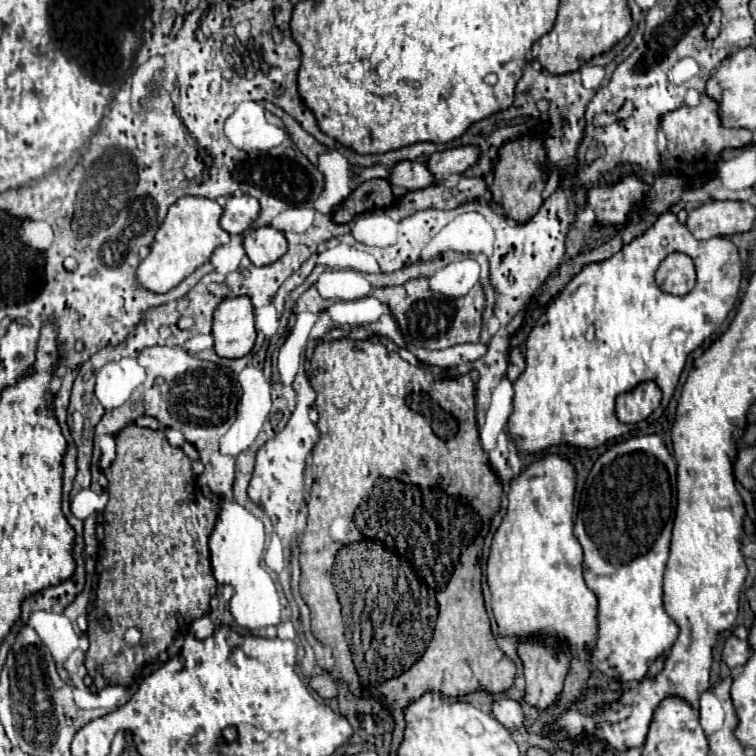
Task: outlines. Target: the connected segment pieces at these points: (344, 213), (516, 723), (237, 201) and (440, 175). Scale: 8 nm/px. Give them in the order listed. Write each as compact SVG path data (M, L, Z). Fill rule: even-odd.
M376 178L376 180L368 180L362 182L334 212L332 212L332 220L336 224L348 224L356 214L360 212L368 212L374 208L388 208L390 204L394 204L394 194L390 188L388 180Z
M498 698L492 702L492 716L506 728L506 730L518 730L526 726L526 716L520 706L520 702L510 698Z
M248 194L230 196L220 218L220 226L232 236L242 234L252 226L258 212L260 212L260 204L252 196Z
M456 146L444 152L434 152L426 166L436 182L448 180L452 174L462 174L478 160L478 150L472 146Z

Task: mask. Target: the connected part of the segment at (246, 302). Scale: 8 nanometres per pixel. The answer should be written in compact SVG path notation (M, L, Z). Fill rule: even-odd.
M226 298L218 304L212 324L214 350L222 358L246 356L256 340L254 312L250 298Z

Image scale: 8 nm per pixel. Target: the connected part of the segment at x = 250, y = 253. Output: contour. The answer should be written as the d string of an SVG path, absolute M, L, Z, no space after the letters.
M272 226L252 228L244 234L244 250L254 266L266 266L286 254L288 244L280 230Z

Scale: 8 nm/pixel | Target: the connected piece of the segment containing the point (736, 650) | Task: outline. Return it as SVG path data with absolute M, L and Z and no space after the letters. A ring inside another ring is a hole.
M736 636L726 638L726 642L722 646L722 662L728 668L744 666L746 660L748 660L748 656L750 656L750 648L748 648L748 642L746 640L740 640Z

